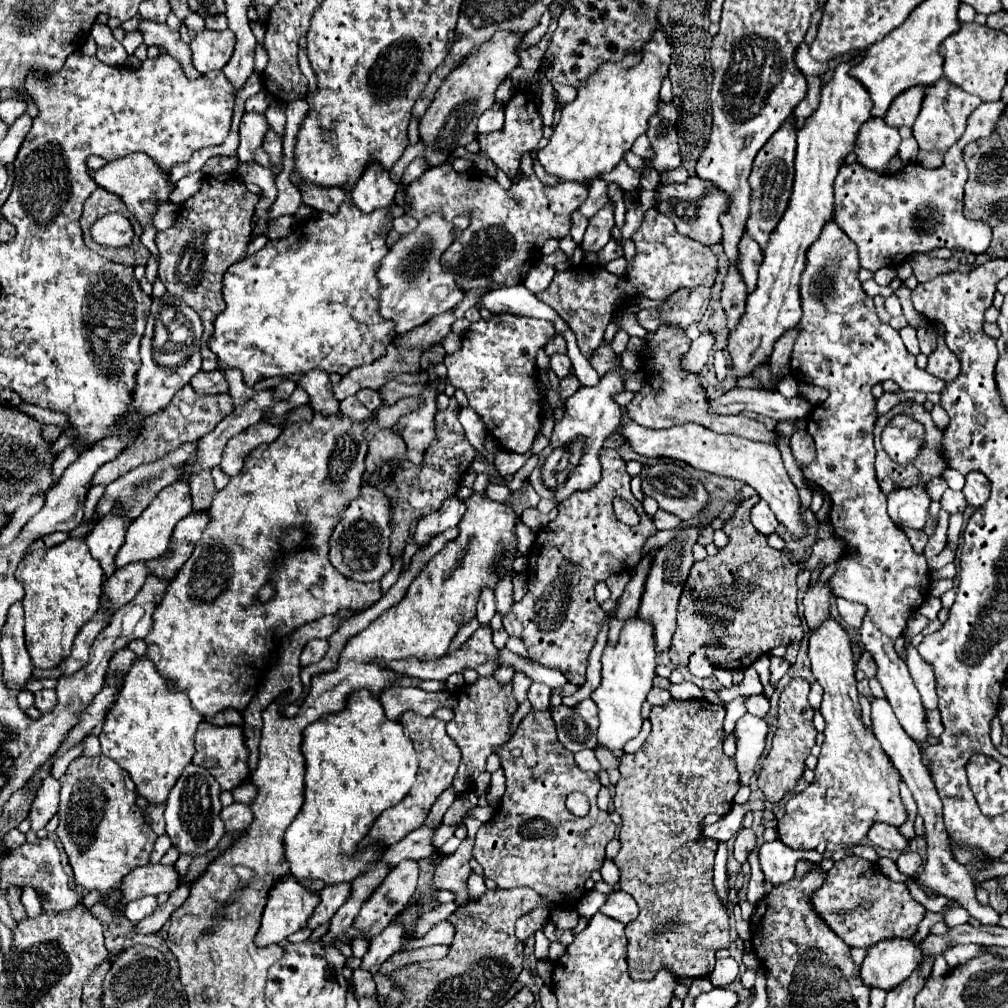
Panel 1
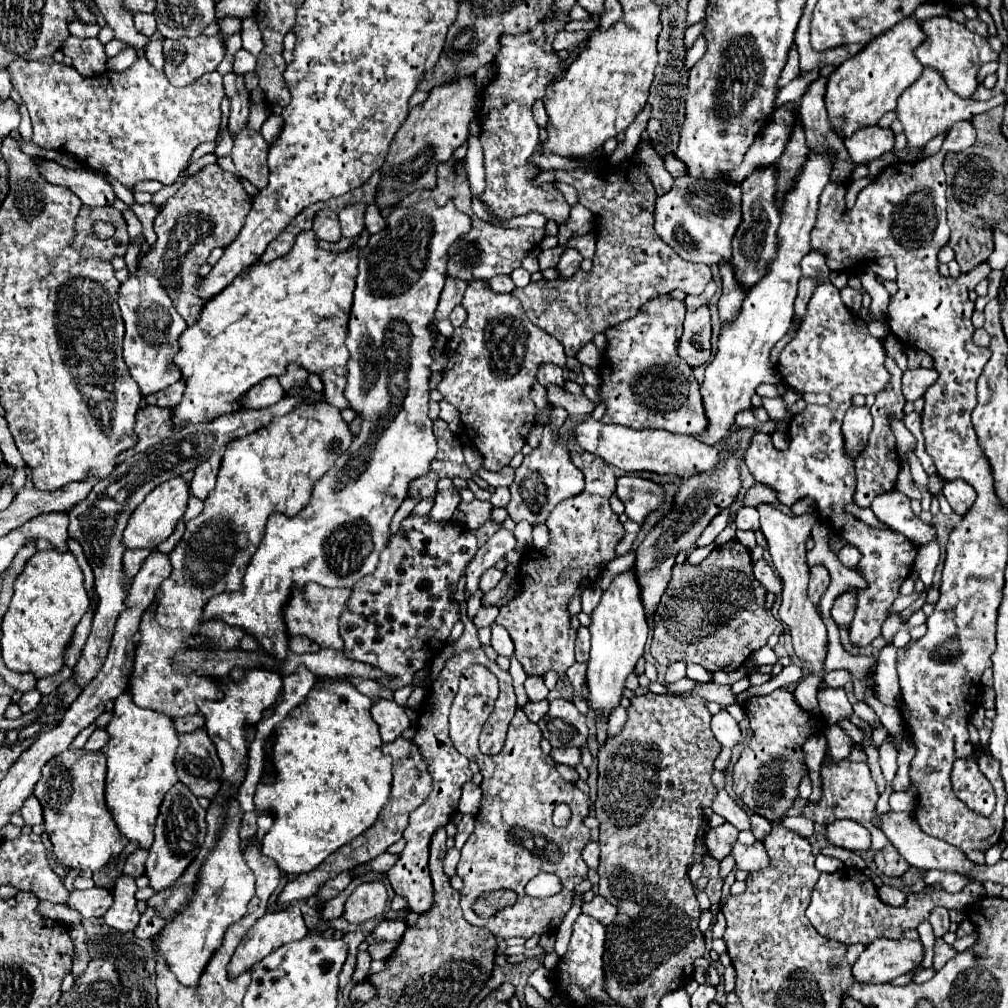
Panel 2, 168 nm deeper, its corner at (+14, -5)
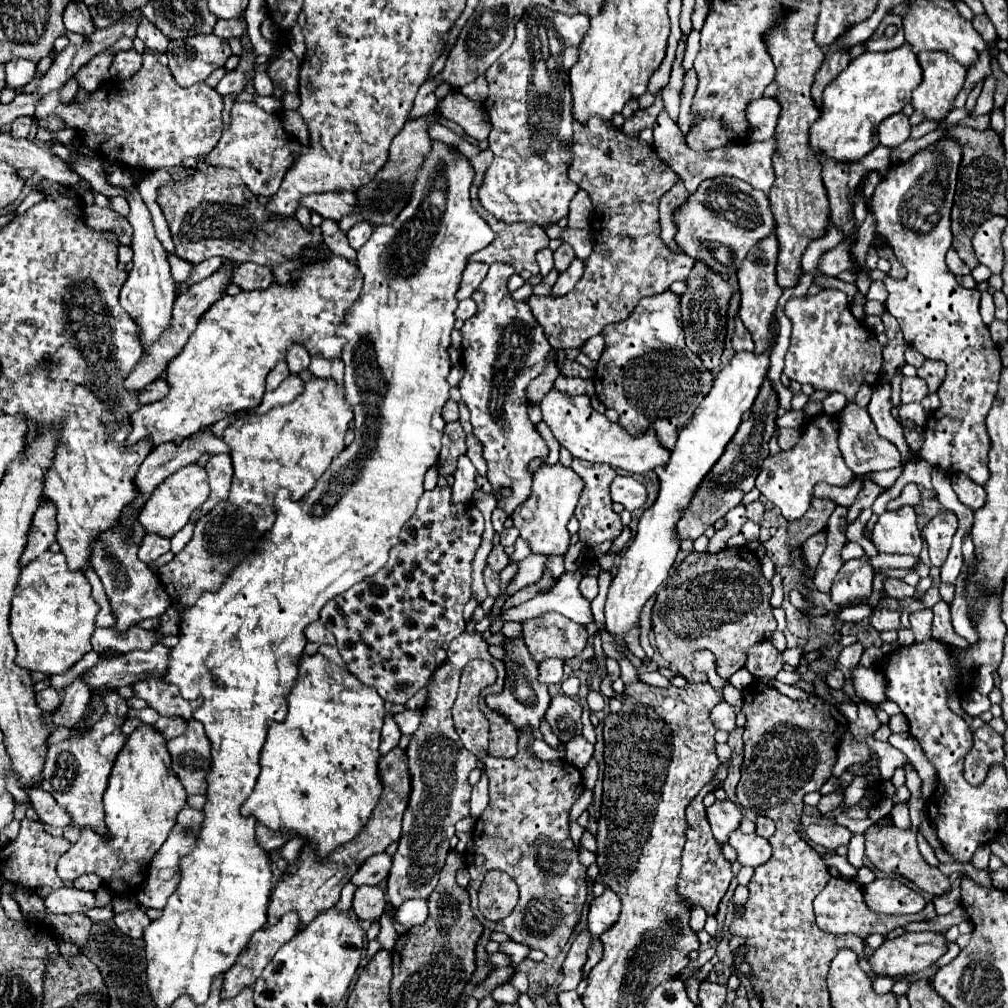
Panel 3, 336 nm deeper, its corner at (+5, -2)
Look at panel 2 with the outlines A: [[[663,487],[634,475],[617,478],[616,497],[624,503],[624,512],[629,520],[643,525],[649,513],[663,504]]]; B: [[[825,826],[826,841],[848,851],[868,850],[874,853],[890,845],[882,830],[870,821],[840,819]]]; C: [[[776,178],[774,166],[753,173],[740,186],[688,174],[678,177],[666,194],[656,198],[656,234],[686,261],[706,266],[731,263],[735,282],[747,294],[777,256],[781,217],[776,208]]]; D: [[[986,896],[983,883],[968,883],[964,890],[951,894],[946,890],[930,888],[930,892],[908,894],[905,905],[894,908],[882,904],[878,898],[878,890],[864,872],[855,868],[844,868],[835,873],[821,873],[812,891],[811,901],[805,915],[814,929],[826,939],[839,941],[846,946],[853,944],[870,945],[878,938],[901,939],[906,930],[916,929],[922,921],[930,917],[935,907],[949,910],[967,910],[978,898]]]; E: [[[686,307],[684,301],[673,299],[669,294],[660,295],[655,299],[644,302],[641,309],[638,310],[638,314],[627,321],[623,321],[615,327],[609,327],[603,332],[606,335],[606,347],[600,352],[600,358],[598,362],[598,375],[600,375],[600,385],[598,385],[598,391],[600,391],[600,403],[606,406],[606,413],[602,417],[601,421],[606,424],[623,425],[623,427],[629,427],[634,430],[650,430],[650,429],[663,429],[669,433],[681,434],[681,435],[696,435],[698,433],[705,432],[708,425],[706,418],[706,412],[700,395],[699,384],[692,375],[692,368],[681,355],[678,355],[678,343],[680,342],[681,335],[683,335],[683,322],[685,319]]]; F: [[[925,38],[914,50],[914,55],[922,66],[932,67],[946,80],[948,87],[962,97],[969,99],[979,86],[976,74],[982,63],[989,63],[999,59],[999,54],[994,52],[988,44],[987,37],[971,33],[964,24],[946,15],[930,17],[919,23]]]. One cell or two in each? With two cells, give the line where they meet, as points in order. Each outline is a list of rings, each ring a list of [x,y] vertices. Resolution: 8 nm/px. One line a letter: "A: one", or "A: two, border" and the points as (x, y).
A: one
B: two, border (856, 822), (860, 823), (869, 832), (870, 850)
C: two, border (739, 186), (741, 189), (741, 221), (732, 237), (730, 262)
D: one
E: one
F: one

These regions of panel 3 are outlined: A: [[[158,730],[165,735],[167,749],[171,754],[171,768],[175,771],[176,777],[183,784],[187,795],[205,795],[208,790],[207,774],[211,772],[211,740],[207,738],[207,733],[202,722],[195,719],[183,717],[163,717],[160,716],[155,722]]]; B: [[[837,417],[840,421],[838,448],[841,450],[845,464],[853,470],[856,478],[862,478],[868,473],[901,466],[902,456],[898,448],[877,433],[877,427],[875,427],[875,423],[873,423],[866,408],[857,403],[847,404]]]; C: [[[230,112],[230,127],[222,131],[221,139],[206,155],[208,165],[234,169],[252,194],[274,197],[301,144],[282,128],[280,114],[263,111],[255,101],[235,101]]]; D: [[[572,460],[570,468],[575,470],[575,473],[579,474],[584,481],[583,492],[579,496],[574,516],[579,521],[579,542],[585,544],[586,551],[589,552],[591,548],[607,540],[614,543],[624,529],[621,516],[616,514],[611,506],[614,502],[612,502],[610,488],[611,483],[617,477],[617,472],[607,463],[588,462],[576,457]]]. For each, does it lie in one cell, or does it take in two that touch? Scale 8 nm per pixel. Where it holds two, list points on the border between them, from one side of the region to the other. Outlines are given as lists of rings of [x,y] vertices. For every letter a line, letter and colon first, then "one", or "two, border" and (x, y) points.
A: two, border (189, 720), (182, 733), (168, 739)
B: one
C: one
D: one

